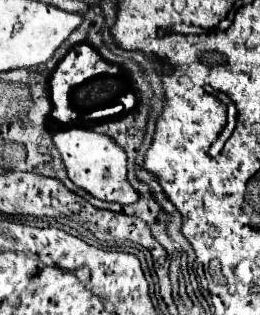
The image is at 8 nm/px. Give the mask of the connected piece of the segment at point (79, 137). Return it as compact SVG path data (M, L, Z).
M67 127L53 133L53 143L61 153L69 179L77 187L83 187L93 197L103 201L117 201L123 205L139 201L139 191L127 181L127 153L113 137L105 133L95 133L85 127Z

